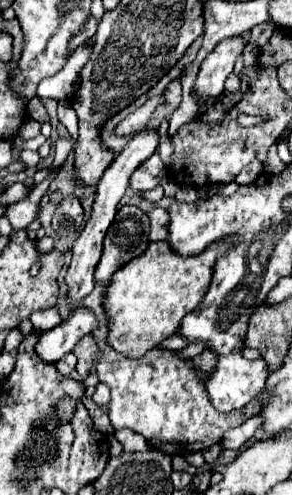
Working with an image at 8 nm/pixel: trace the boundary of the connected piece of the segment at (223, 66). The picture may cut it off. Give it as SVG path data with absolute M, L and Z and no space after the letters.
M241 35L233 39L221 41L203 61L199 69L199 77L195 83L195 91L199 99L209 99L211 95L221 95L223 83L227 75L233 71L235 61L243 55L245 49L245 39Z

